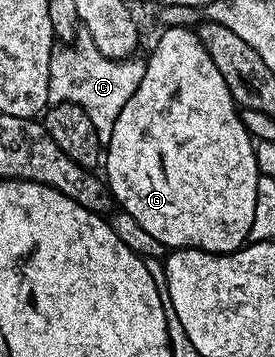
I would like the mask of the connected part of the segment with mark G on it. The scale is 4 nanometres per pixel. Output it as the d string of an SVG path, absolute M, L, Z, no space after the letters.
M166 26L163 34L159 36L150 58L145 59L146 71L136 88L136 92L120 108L120 116L116 116L116 128L112 128L112 140L104 146L104 166L106 174L104 181L110 187L110 197L120 207L120 210L132 216L144 231L153 239L158 240L165 248L170 250L203 250L209 254L232 254L241 250L250 237L252 216L256 216L256 184L259 180L257 168L256 142L241 122L240 107L234 101L232 92L228 92L228 84L224 84L224 76L220 76L220 68L212 64L212 56L198 39L197 33L189 26Z

